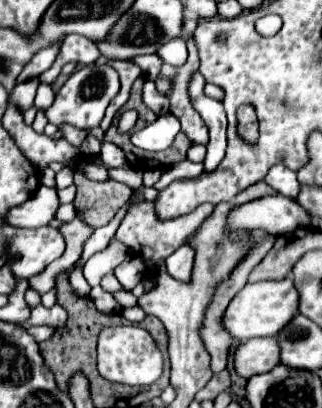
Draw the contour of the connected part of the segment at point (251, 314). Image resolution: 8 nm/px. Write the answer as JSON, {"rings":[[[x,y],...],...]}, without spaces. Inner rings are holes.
{"rings":[[[291,278],[279,280],[279,282],[255,282],[247,283],[241,292],[235,294],[235,298],[229,302],[225,314],[223,314],[223,328],[235,338],[235,340],[249,340],[249,338],[265,338],[275,336],[297,312],[297,290],[293,286]]]}

